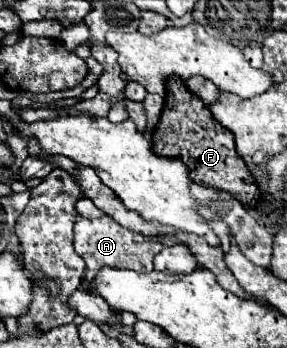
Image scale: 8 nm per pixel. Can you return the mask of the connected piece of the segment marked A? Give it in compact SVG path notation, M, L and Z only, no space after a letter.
M104 215L100 219L82 219L78 217L74 225L74 249L76 253L86 261L86 273L84 279L90 283L102 267L114 267L114 269L132 269L138 273L150 273L152 271L152 259L164 249L164 245L158 239L144 237L138 233L132 233L118 225L112 217Z

